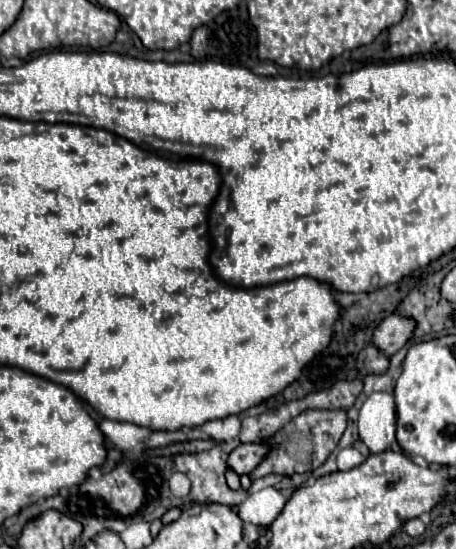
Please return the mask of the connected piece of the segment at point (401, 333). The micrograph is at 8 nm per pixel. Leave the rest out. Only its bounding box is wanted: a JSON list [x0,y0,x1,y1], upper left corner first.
[373,314,417,356]

